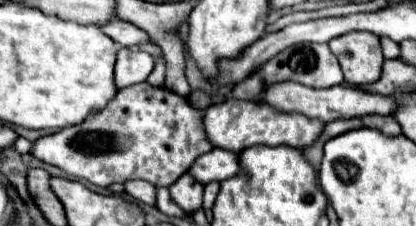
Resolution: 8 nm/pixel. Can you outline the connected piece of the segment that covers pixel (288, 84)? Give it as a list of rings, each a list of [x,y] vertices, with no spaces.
[[[285,81],[285,83],[277,83],[265,89],[261,101],[273,105],[279,111],[285,113],[303,113],[307,117],[319,117],[321,121],[329,123],[335,119],[351,119],[351,117],[365,117],[365,115],[393,115],[397,109],[397,99],[393,95],[377,95],[377,93],[369,93],[363,89],[357,89],[353,85],[337,85],[337,87],[329,87],[329,89],[311,89],[293,81]]]

